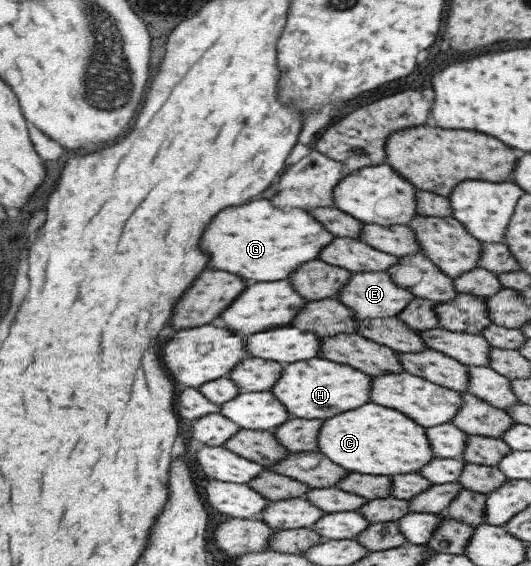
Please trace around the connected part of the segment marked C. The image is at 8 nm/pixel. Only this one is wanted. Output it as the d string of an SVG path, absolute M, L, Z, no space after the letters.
M368 402L346 413L326 419L318 431L318 451L336 465L368 475L412 473L432 458L424 428L395 409Z

